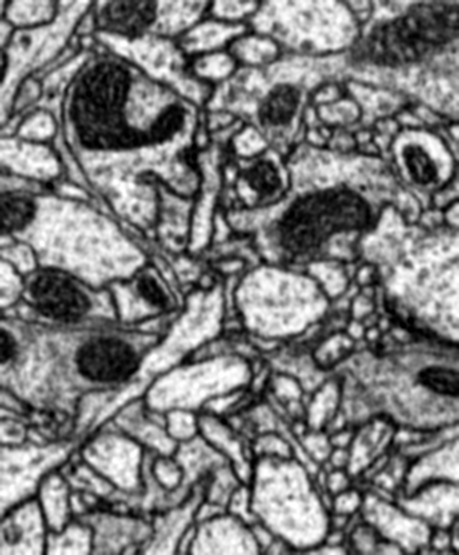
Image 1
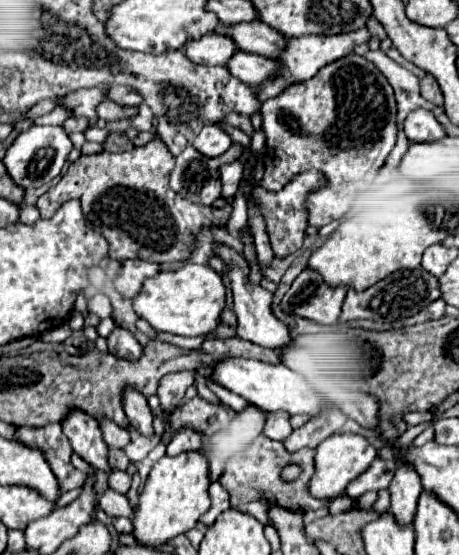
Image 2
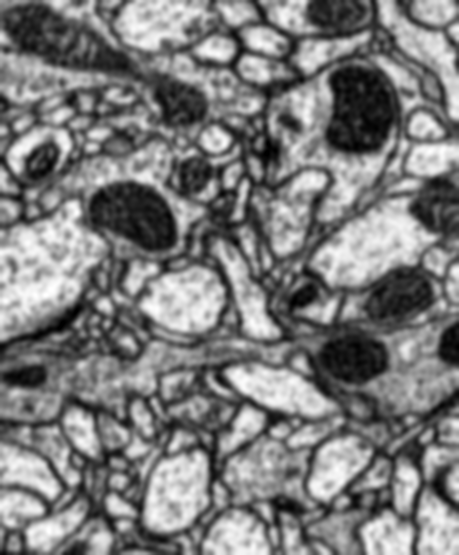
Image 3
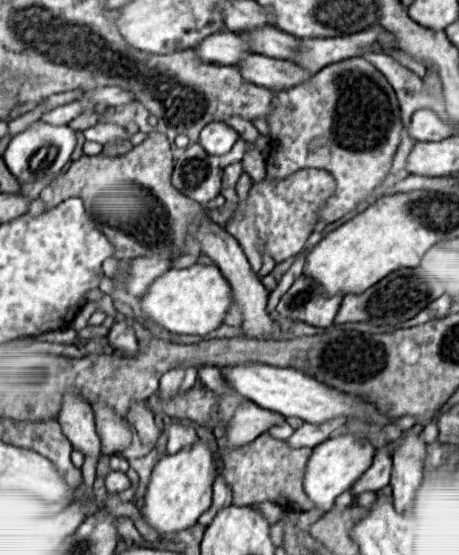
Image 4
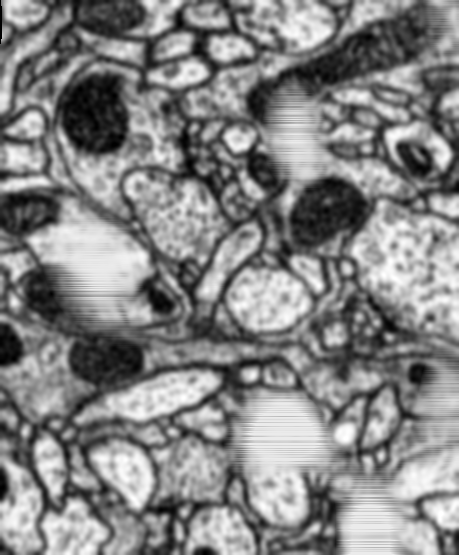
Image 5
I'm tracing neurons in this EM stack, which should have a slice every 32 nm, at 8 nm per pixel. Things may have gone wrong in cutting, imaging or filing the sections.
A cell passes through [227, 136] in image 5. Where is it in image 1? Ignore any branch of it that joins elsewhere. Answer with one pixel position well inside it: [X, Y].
[247, 144]

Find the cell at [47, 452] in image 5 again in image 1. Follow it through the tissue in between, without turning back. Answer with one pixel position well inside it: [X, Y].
[53, 493]

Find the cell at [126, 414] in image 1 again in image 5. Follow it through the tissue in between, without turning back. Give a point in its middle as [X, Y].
[150, 436]

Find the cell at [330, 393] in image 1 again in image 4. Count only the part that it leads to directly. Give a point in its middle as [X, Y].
[144, 422]

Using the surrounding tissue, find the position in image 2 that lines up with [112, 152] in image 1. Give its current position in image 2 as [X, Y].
[346, 152]

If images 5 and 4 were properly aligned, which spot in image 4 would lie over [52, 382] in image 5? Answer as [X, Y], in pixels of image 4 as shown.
[406, 382]

